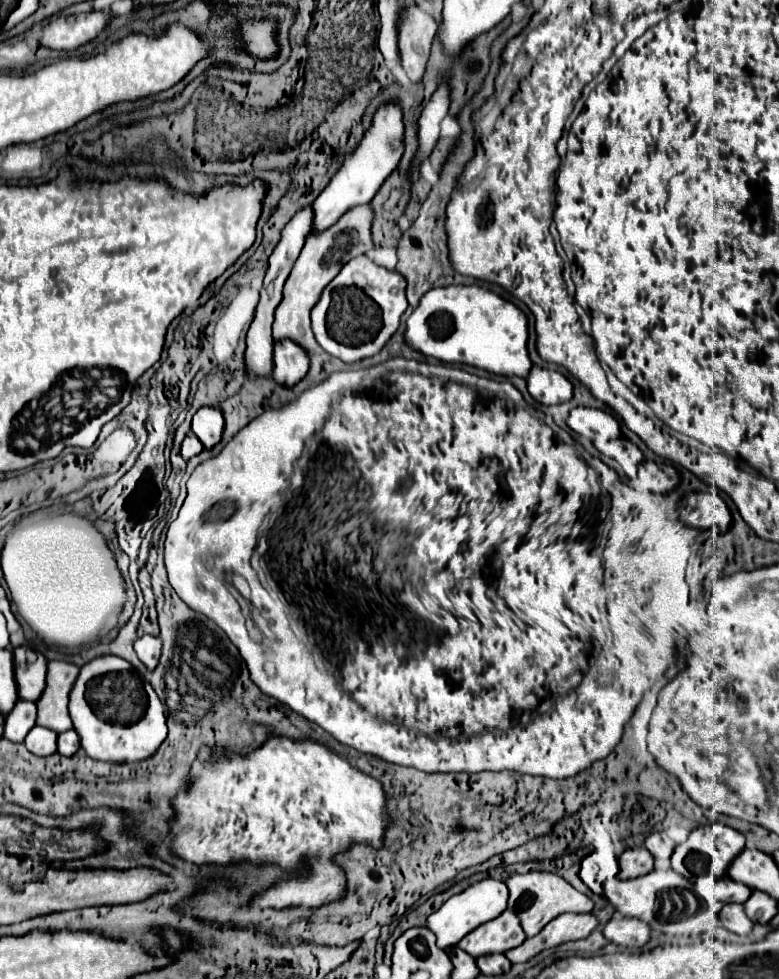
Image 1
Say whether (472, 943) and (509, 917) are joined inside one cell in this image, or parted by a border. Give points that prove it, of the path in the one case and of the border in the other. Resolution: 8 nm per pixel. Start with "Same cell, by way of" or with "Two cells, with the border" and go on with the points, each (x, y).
Same cell, by way of (489, 944), (507, 933)

